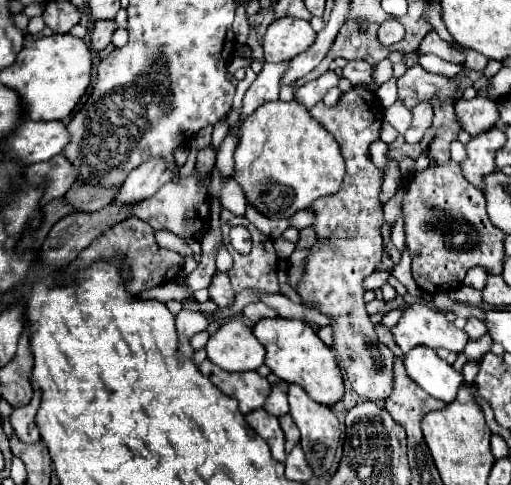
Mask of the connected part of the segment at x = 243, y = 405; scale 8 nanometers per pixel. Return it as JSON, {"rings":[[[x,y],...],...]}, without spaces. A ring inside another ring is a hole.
{"rings":[[[209,359],[201,363],[201,373],[223,393],[239,401],[239,411],[249,413],[251,409],[261,409],[271,393],[271,383],[257,375],[257,371],[227,373],[213,365]]]}

